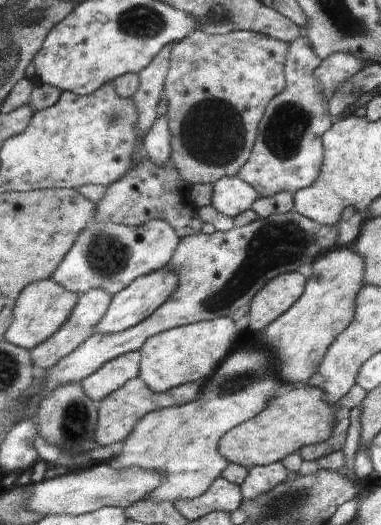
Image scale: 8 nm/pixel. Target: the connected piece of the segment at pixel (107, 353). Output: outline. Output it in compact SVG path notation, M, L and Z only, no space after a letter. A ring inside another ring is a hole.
M296 211L287 213L271 214L263 219L256 219L250 224L241 227L232 227L227 231L215 231L213 234L198 233L192 236L180 238L180 246L174 251L173 258L169 260L171 267L179 272L177 290L169 296L161 307L158 307L148 319L133 327L115 333L94 333L89 339L86 339L76 351L71 352L64 359L57 362L52 368L49 368L47 374L42 374L40 384L43 386L38 395L33 395L28 401L29 408L23 413L22 417L31 415L32 411L37 410L37 404L53 390L54 387L60 387L64 383L74 383L92 375L100 367L104 366L109 360L116 359L117 356L139 351L141 346L151 336L168 331L174 327L181 327L200 321L211 321L216 318L230 317L230 314L236 312L240 306L255 298L258 291L279 274L289 273L292 270L298 270L302 264L311 264L316 260L323 248L317 243L316 232L320 230L320 225Z

